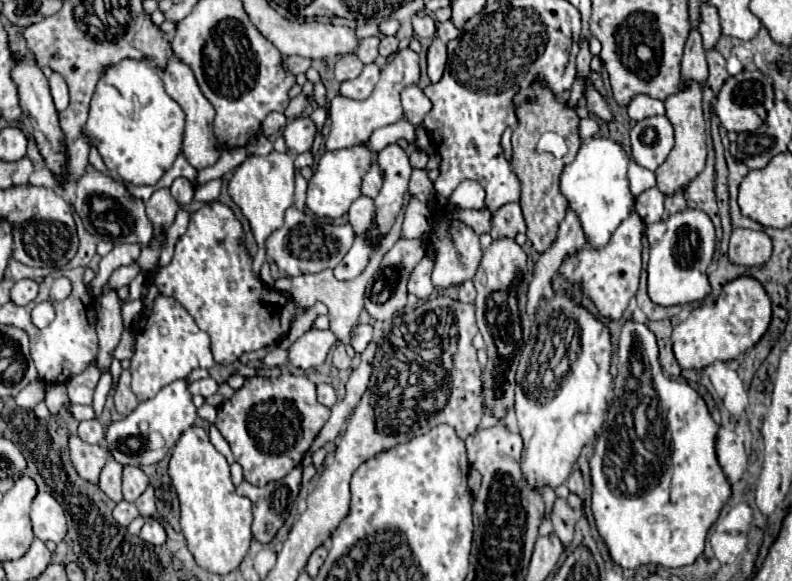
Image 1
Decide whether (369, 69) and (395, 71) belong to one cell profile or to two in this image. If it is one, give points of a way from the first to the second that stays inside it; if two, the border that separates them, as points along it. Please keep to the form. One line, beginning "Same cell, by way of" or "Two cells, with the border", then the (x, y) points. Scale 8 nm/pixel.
Two cells, with the border (340, 94), (356, 100), (368, 98), (378, 83), (381, 66)

